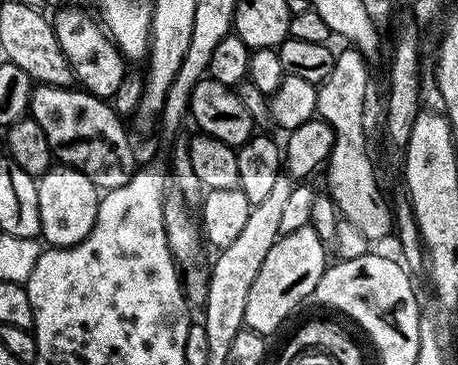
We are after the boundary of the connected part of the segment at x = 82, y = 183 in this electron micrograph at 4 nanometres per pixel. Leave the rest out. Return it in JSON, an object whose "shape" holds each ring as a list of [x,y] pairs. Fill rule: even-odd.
{"shape":[[[53,165],[47,173],[39,176],[38,213],[40,214],[40,235],[49,248],[73,247],[78,245],[94,229],[101,192],[92,184],[90,177],[73,167]]]}

